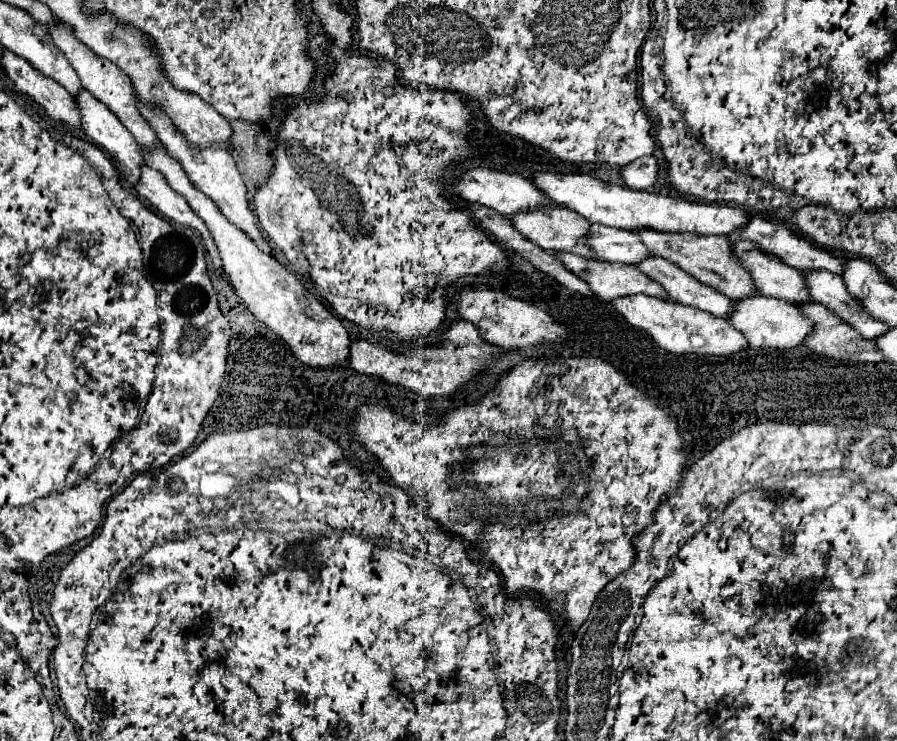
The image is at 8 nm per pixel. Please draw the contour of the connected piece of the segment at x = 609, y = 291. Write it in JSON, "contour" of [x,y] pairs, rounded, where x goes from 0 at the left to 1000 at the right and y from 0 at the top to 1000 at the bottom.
{"contour":[[[620,343],[629,359],[640,367],[644,375],[649,375],[651,381],[658,383],[660,394],[669,402],[669,405],[685,405],[685,402],[693,402],[693,399],[705,399],[705,397],[722,397],[729,402],[738,402],[738,405],[747,405],[745,397],[740,397],[740,389],[734,386],[734,381],[727,381],[727,375],[722,375],[720,370],[713,370],[713,364],[709,364],[709,359],[705,356],[682,356],[682,354],[667,354],[667,351],[656,351],[656,348],[647,348],[642,343]]]}

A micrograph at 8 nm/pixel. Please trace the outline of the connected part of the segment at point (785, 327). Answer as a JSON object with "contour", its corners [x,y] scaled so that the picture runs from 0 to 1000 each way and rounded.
{"contour":[[[856,399],[823,405],[823,413],[818,424],[812,429],[812,435],[834,456],[836,470],[870,470],[870,472],[887,470],[896,462],[899,451],[905,448],[905,432],[896,429],[896,424],[887,418],[887,413]]]}

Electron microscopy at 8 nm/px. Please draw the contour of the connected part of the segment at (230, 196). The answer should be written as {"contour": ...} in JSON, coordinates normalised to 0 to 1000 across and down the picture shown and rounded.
{"contour":[[[154,138],[154,143],[156,143],[161,159],[167,165],[167,170],[174,175],[174,181],[176,181],[178,192],[183,194],[183,200],[187,202],[187,208],[201,219],[201,224],[207,232],[214,251],[225,256],[245,281],[245,286],[254,294],[254,300],[259,300],[261,305],[268,305],[268,310],[272,310],[272,316],[276,316],[276,321],[281,321],[285,327],[285,332],[290,332],[290,337],[301,343],[303,335],[285,305],[283,289],[276,278],[276,256],[272,251],[268,232],[261,224],[259,211],[252,202],[241,200],[241,197],[230,200],[230,202],[212,202],[212,197],[205,192],[205,186],[201,186],[201,181],[196,181],[196,173],[192,173],[192,165],[187,165],[187,159],[183,159],[183,154],[178,154],[178,148],[167,148],[167,143],[158,143],[158,138]]]}

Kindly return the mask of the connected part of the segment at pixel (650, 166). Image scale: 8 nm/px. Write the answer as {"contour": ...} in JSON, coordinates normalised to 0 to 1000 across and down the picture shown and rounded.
{"contour":[[[729,211],[707,216],[693,227],[693,240],[707,256],[722,256],[734,243],[734,216]]]}

